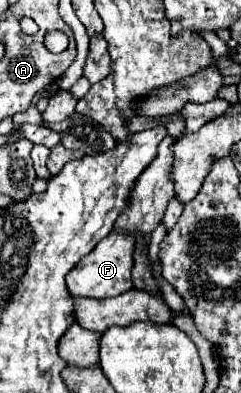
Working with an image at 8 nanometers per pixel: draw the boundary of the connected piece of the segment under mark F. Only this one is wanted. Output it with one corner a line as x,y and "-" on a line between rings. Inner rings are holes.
114,229
110,235
106,235
90,253
84,257
68,275
66,285
72,297
94,297
94,299
108,299
114,295
122,295
124,291
132,289
130,271
134,267
134,235

